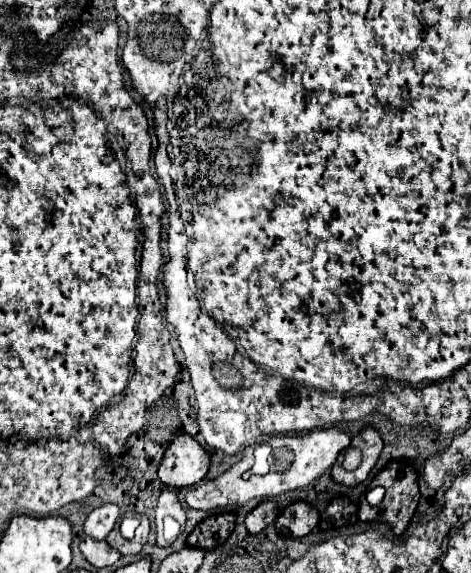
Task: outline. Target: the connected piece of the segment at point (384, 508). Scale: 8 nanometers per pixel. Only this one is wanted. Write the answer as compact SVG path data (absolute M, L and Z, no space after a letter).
M391 461L373 481L371 487L381 485L385 489L385 497L377 507L371 507L367 503L365 497L361 497L359 501L359 519L361 521L383 521L391 527L391 531L399 537L405 533L415 509L417 509L417 501L419 501L419 489L417 489L417 473L413 471L413 467L409 463L401 463L401 461Z

